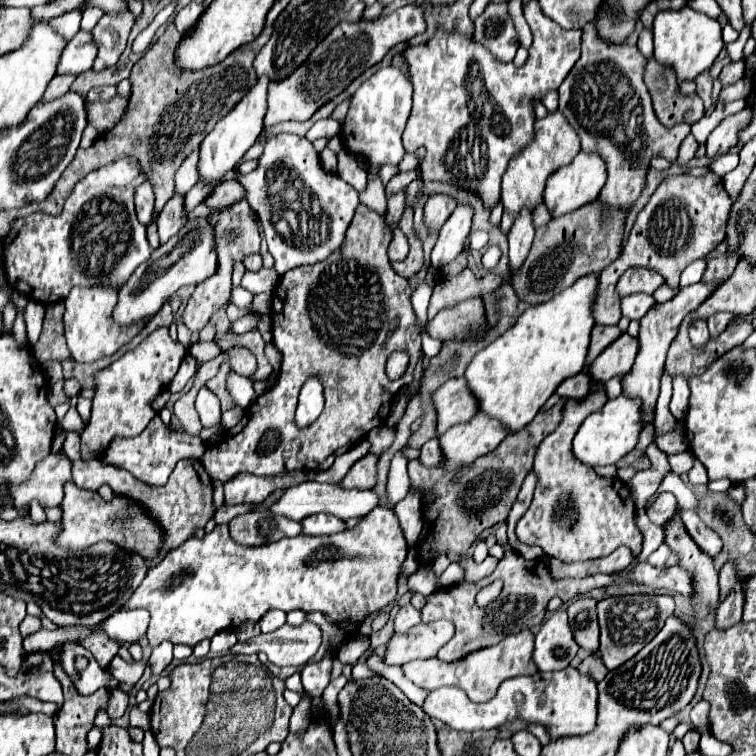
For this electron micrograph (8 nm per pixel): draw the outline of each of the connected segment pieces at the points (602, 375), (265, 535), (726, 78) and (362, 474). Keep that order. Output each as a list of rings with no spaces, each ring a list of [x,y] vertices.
[[[621,334],[617,342],[605,348],[593,360],[593,364],[589,364],[587,374],[595,382],[607,382],[613,376],[625,376],[633,368],[637,352],[639,352],[639,342],[629,334]]]
[[[259,512],[235,516],[229,522],[231,538],[243,546],[261,546],[261,544],[277,542],[285,536],[289,536],[289,538],[299,536],[301,530],[303,530],[301,522],[287,520],[285,516],[259,514]]]
[[[739,60],[739,62],[729,62],[727,66],[723,66],[721,74],[719,74],[719,80],[723,86],[729,86],[729,84],[735,84],[737,80],[741,80],[745,74],[745,62]]]
[[[367,454],[353,464],[349,474],[343,478],[343,488],[373,488],[377,484],[377,454]]]

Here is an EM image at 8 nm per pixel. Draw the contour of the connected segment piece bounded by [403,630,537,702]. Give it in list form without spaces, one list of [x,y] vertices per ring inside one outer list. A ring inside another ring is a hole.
[[[521,630],[519,634],[507,636],[497,646],[473,652],[463,660],[457,660],[451,664],[441,662],[437,658],[413,660],[403,666],[403,672],[415,686],[427,692],[437,690],[439,686],[457,686],[465,690],[473,702],[487,702],[497,694],[497,688],[501,686],[503,680],[509,680],[515,676],[533,676],[537,672],[537,666],[533,664],[531,654],[533,654],[533,634],[529,630]]]

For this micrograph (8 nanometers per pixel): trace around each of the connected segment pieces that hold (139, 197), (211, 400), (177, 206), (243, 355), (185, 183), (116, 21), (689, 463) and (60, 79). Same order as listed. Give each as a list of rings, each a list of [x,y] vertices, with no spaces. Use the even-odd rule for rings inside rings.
[[[143,182],[135,192],[135,212],[141,224],[149,224],[153,216],[153,188],[149,182]]]
[[[201,388],[201,392],[197,394],[195,408],[199,412],[199,418],[201,418],[203,426],[215,426],[215,424],[219,424],[219,420],[221,420],[219,400],[207,388]]]
[[[173,196],[165,208],[161,210],[157,218],[159,226],[159,238],[161,244],[165,244],[171,236],[175,236],[187,222],[187,210],[185,210],[185,196]]]
[[[235,348],[229,352],[229,358],[231,358],[231,364],[233,364],[233,370],[241,376],[253,376],[255,370],[257,370],[257,362],[255,362],[255,356],[251,356],[249,350],[245,348]]]
[[[195,148],[178,169],[175,175],[175,194],[186,194],[194,185],[196,185],[199,176],[197,176],[197,160],[199,160],[199,148]]]
[[[129,10],[117,14],[105,14],[99,20],[99,24],[93,28],[93,38],[99,48],[93,70],[105,70],[119,60],[119,56],[127,46],[127,38],[133,26],[135,26],[135,16]]]
[[[687,451],[668,456],[668,460],[671,470],[677,474],[687,473],[693,467],[693,460]]]
[[[59,74],[59,76],[55,76],[55,78],[51,80],[51,84],[47,86],[43,100],[47,100],[47,102],[49,102],[49,100],[55,100],[55,98],[63,96],[63,94],[71,88],[73,80],[75,80],[75,76],[73,76],[73,74]]]

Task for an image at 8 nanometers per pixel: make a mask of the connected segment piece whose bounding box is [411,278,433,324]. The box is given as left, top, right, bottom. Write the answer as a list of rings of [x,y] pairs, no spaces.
[[[423,278],[417,282],[417,288],[411,296],[411,302],[413,302],[413,310],[417,314],[417,318],[427,324],[427,306],[429,306],[429,298],[431,298],[431,292],[433,292],[433,286]]]

